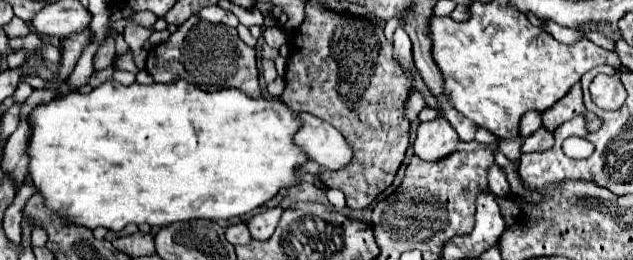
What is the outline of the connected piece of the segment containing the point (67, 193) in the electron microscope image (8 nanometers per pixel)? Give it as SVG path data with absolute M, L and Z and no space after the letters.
M178 80L174 84L132 84L132 86L122 86L118 82L106 82L98 88L94 88L90 94L80 94L80 92L68 92L64 96L56 96L54 100L46 104L38 104L30 116L30 140L26 146L26 154L30 158L28 164L28 176L36 188L38 194L44 196L44 206L58 214L66 226L86 226L90 230L98 226L106 226L110 230L122 230L126 224L150 224L150 226L168 226L172 222L182 222L182 220L194 220L194 218L210 218L210 220L228 220L234 216L244 216L252 212L256 206L268 202L278 190L294 186L302 182L302 176L294 174L294 168L306 162L306 156L302 150L298 150L292 144L294 132L300 128L300 122L296 120L296 112L290 110L286 104L272 100L272 98L246 98L240 90L226 88L218 92L204 92L198 90L196 86L188 84L186 80Z

